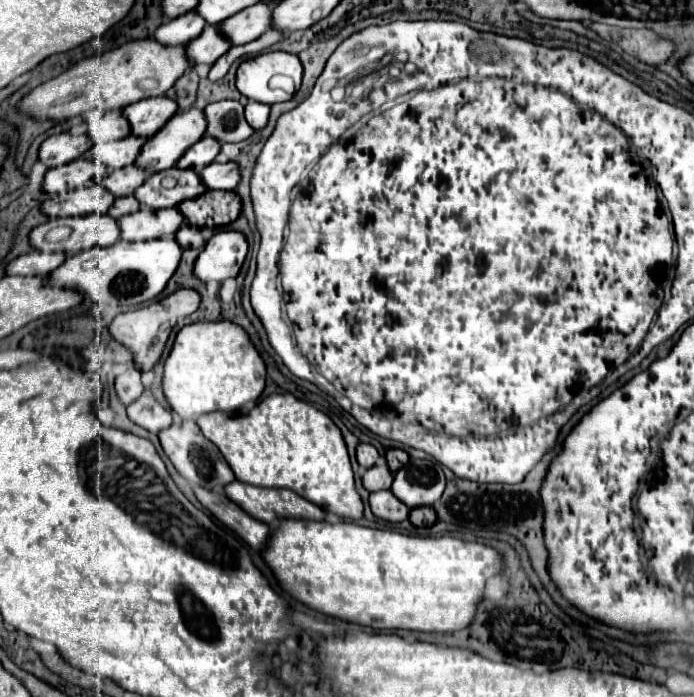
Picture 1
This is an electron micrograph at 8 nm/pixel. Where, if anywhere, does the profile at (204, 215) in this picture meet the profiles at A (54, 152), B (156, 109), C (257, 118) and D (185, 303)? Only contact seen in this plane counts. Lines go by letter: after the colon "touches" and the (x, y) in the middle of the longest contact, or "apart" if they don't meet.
A: apart
B: apart
C: apart
D: apart

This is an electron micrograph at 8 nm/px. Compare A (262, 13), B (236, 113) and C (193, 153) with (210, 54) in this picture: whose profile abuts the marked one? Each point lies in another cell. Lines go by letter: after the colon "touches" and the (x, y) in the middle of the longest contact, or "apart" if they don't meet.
A: touches (222, 35)
B: apart
C: apart

